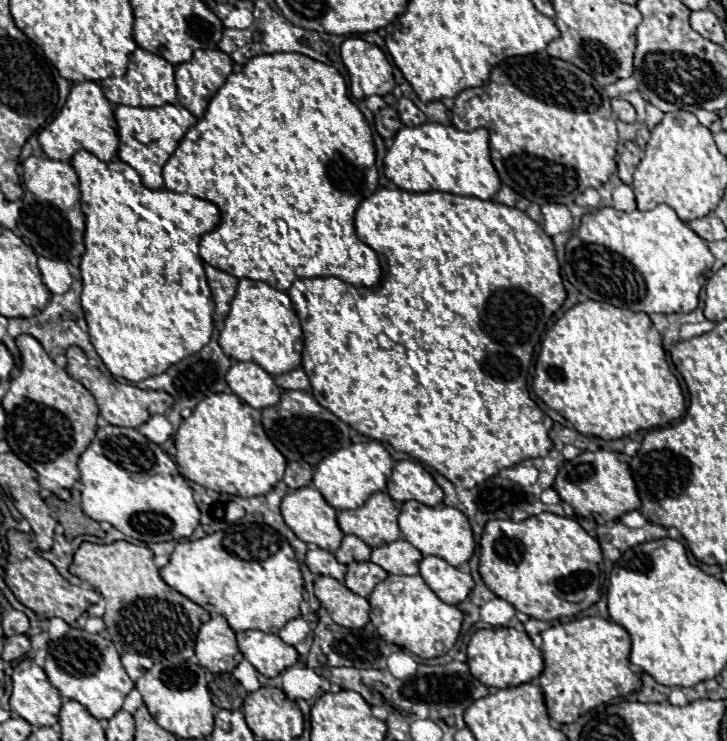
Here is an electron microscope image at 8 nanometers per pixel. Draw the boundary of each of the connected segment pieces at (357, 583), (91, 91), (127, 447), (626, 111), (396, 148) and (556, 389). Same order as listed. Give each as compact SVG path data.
M372 561L352 562L348 565L344 585L360 597L370 597L374 587L378 583L382 583L386 577L388 577L388 573L382 567L374 565Z
M84 81L76 83L68 95L66 105L62 107L60 115L40 131L38 143L42 151L54 159L54 161L70 161L72 155L80 149L86 149L94 153L100 161L112 161L118 153L118 125L114 119L114 109L112 103L108 103L106 95L102 93L100 85L94 81Z
M114 425L98 429L94 441L82 453L78 461L78 469L80 469L80 481L84 485L82 511L98 523L100 521L110 523L112 527L116 527L118 531L122 531L132 539L144 543L180 541L190 537L194 529L200 525L200 511L194 503L192 489L188 481L178 473L178 465L168 457L168 453L160 445L148 441L136 429L114 427Z
M622 97L612 99L612 109L614 109L614 113L616 113L616 117L620 121L624 121L624 123L636 123L636 109L626 99L622 99Z
M424 123L418 127L402 127L392 147L388 149L384 157L384 173L390 181L394 181L404 191L424 193L424 191L448 191L456 195L470 195L478 199L492 199L496 191L500 189L500 177L490 161L490 135L486 129L476 131L460 131L452 125L440 125L440 123Z
M592 299L576 303L546 333L536 361L532 389L550 409L568 419L578 433L600 439L622 439L640 429L666 427L686 411L680 383L666 361L662 335L652 325L650 317Z

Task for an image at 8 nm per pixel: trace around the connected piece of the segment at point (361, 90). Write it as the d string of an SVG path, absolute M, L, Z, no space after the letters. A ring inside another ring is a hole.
M348 37L342 43L342 61L350 75L352 97L384 97L394 89L392 65L388 63L380 47L358 37Z

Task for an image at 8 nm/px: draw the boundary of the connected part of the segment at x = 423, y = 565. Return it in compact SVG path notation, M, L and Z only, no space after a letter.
M428 555L420 561L420 575L428 583L428 587L448 605L462 603L474 589L474 579L470 577L470 573L452 567L450 563L434 555Z

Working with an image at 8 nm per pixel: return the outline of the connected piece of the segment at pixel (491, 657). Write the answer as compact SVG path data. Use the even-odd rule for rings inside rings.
M506 627L480 629L472 635L466 655L472 675L486 687L494 687L494 689L506 689L506 687L516 687L522 683L536 681L544 671L542 653L540 649L534 647L534 643L530 641L524 629L506 629Z

